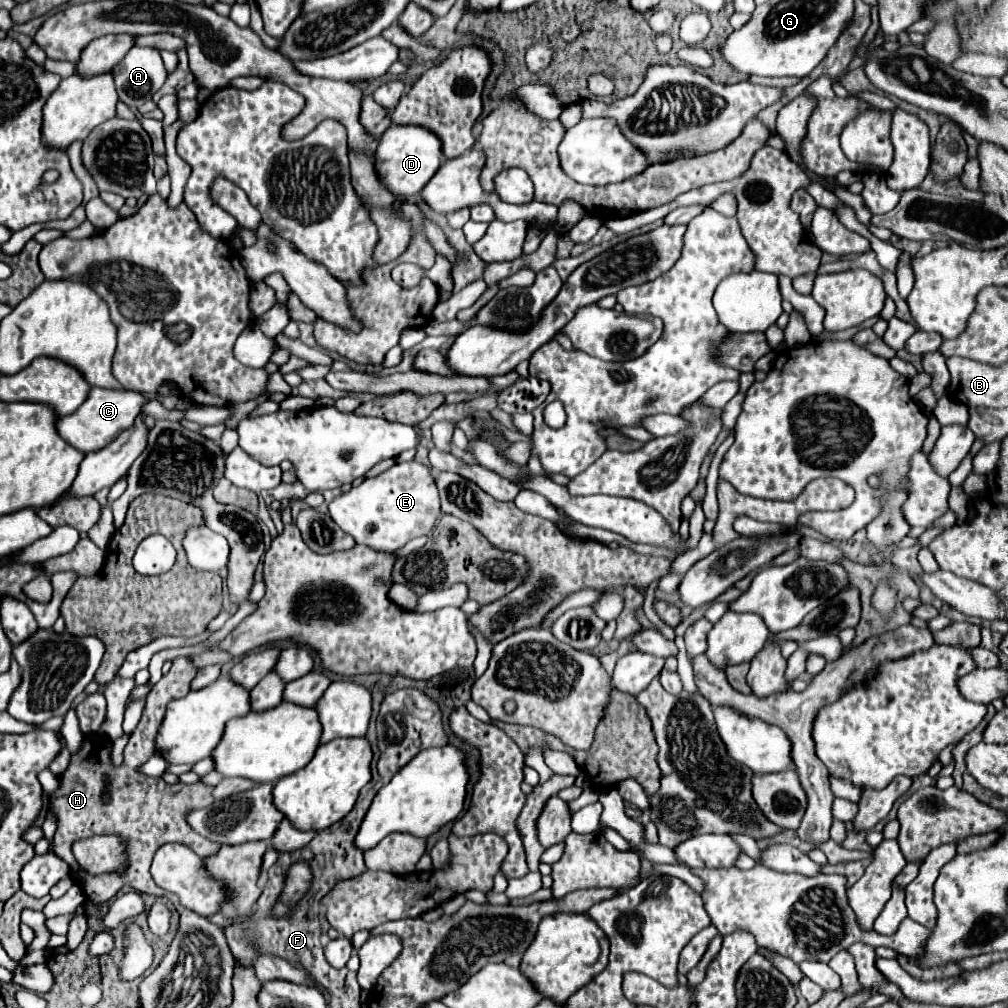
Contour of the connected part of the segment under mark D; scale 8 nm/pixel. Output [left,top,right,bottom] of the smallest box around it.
[375,125,443,197]

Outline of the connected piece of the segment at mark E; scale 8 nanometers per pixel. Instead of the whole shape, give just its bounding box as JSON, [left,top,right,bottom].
[327,461,441,553]

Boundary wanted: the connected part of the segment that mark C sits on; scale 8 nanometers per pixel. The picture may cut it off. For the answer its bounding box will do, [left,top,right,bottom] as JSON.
[57,387,149,453]

